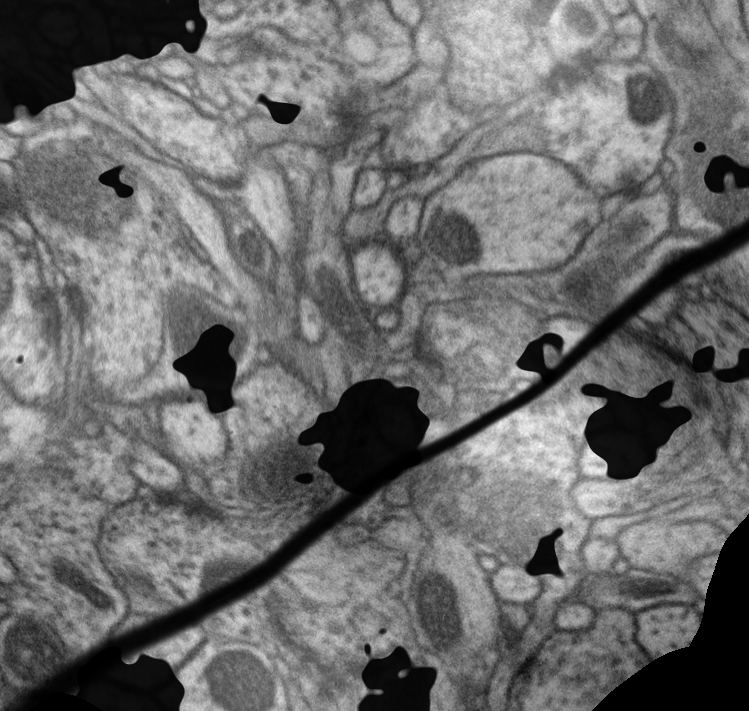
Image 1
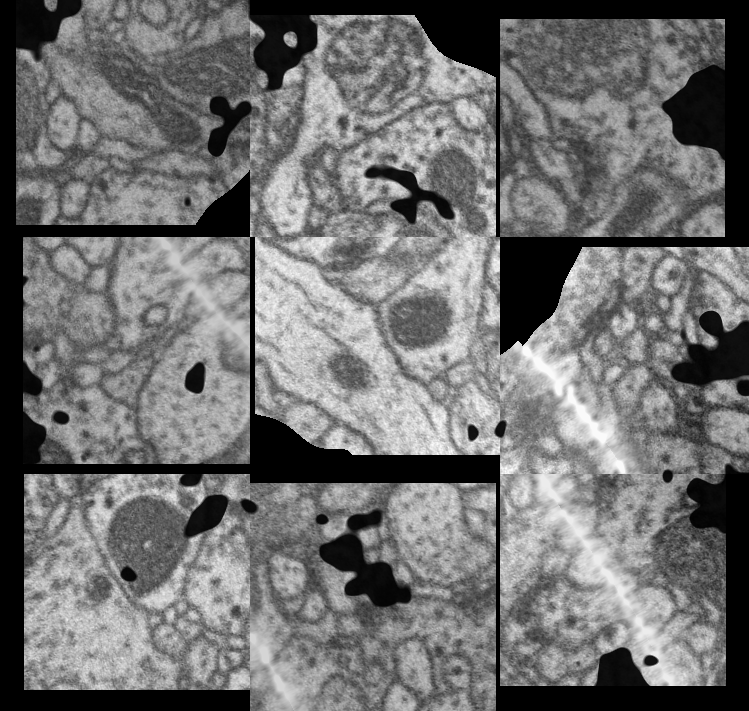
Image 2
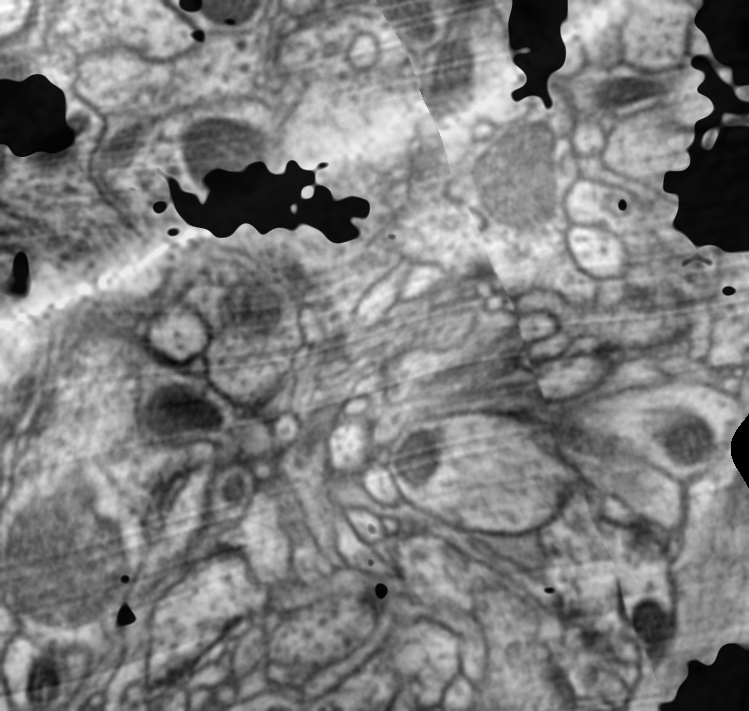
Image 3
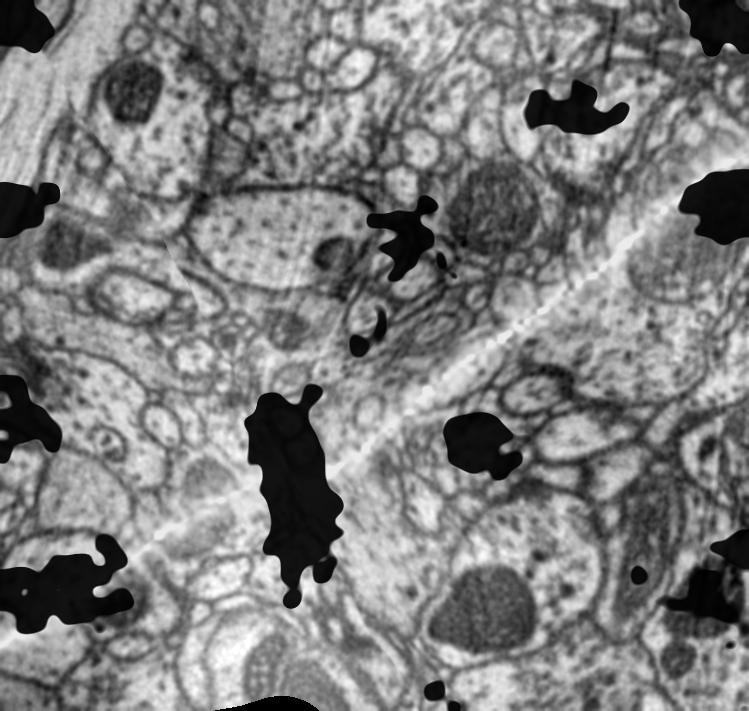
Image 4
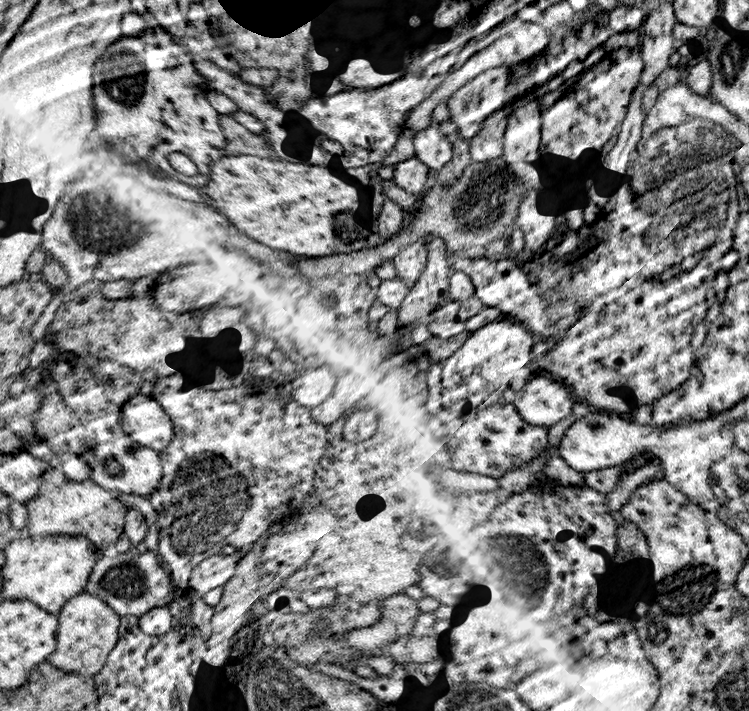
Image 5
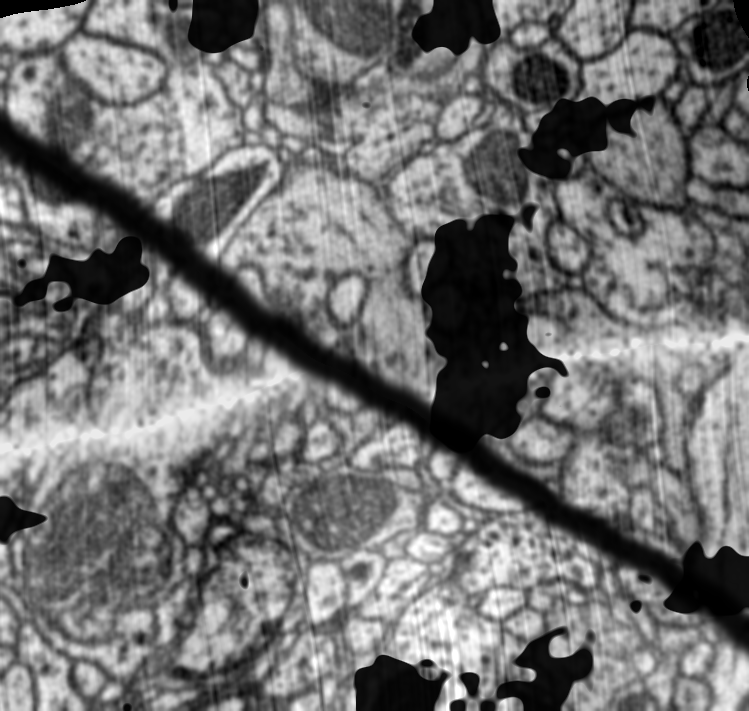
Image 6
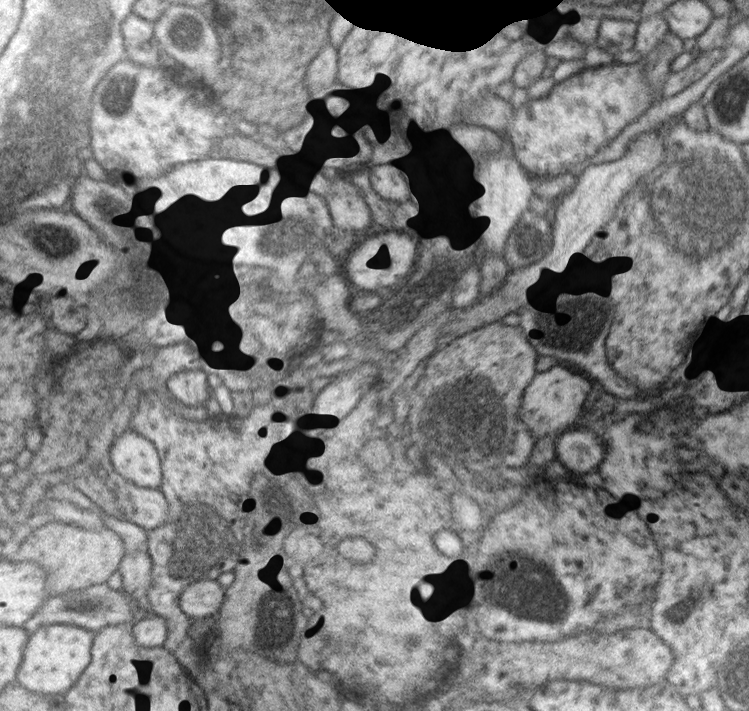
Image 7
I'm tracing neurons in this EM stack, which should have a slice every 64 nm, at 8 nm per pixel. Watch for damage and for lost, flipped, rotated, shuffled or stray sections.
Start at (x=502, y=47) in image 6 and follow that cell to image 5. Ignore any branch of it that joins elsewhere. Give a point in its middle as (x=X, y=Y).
(x=132, y=585)

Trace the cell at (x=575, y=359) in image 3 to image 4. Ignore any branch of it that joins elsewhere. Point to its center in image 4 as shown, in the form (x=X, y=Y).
(x=129, y=299)

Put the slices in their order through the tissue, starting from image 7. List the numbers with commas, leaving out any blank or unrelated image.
7, 1, 3, 2, 5, 4, 6

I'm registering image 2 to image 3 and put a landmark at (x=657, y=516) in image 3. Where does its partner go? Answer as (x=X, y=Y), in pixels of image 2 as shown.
(x=363, y=270)

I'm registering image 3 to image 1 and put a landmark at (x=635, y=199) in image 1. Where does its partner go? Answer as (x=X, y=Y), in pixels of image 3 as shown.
(x=642, y=517)

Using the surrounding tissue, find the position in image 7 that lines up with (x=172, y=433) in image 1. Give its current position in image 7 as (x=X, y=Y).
(x=572, y=403)

